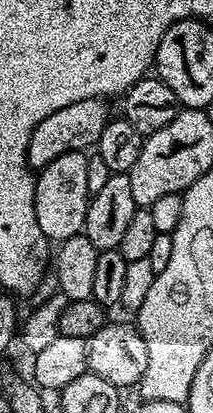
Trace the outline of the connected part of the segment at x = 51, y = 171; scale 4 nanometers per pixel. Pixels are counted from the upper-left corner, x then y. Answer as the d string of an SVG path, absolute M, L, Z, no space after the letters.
M72 151L65 155L57 155L57 159L53 159L53 163L49 163L44 169L38 170L35 179L37 227L41 227L41 231L47 236L48 242L62 243L83 233L89 200L87 158L86 152Z

